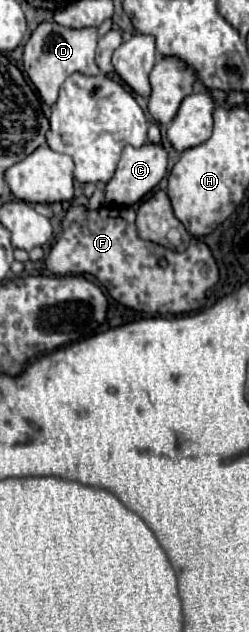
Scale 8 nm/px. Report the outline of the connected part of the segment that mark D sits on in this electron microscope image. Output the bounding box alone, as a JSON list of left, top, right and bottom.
[23,22,99,106]

